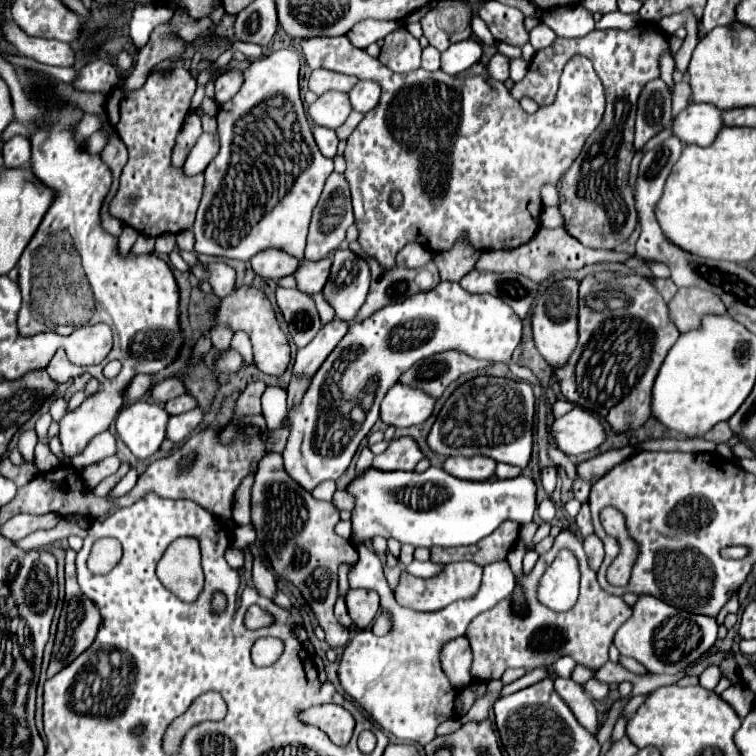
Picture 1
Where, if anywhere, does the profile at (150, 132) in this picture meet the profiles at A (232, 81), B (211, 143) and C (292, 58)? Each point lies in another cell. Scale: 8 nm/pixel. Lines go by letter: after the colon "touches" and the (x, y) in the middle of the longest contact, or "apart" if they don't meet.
A: apart
B: touches (190, 174)
C: touches (199, 201)

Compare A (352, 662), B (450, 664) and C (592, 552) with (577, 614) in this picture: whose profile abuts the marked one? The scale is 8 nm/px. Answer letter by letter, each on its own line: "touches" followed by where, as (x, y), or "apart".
A: touches (485, 611)
B: touches (471, 656)
C: touches (587, 559)

